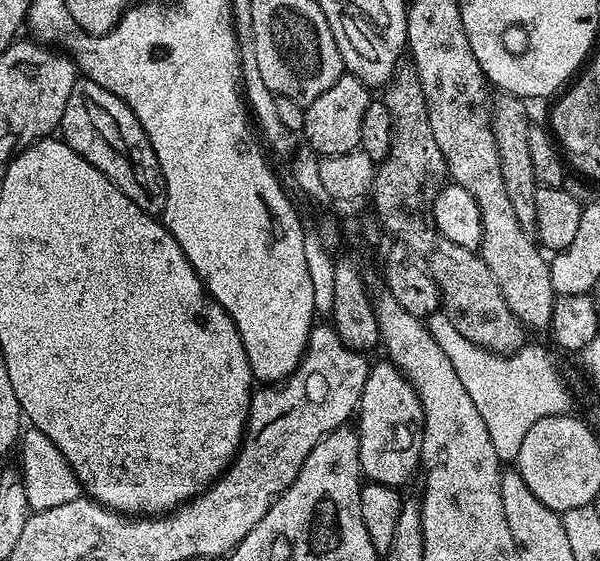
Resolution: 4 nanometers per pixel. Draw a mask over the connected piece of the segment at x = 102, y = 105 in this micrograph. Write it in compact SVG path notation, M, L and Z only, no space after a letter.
M85 78L79 79L68 98L68 106L64 106L60 136L69 148L76 150L76 154L80 154L92 166L96 166L96 170L103 172L127 198L136 202L136 206L140 206L140 210L151 214L161 214L164 210L166 205L166 179L160 170L160 162L156 162L156 154L136 118L136 114L119 96L104 90L104 86L100 86L96 82Z

